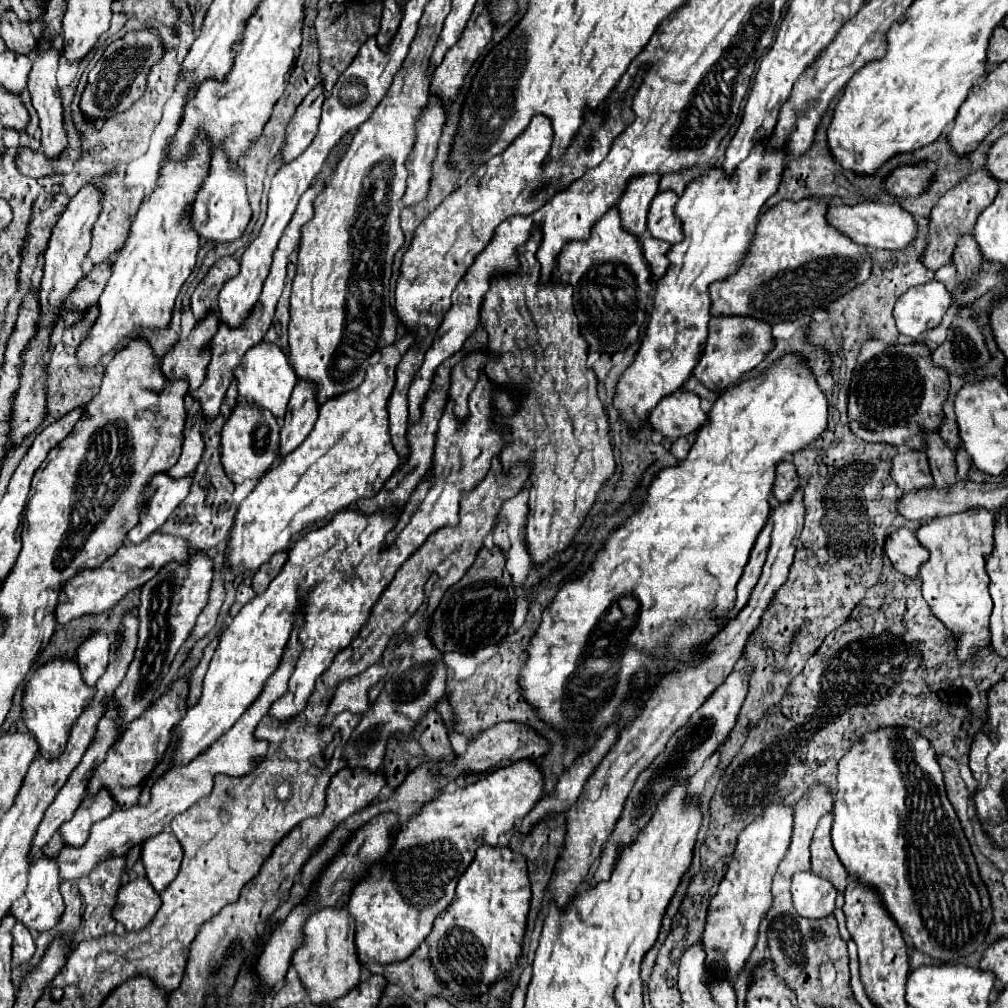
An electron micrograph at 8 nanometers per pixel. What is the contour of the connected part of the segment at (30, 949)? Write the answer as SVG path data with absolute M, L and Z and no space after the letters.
M19 922L13 928L13 936L15 936L15 940L13 940L13 964L21 966L33 958L35 942L33 942L31 932L25 926L21 926Z

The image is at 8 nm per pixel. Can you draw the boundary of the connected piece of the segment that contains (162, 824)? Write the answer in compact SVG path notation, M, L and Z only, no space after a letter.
M295 620L295 630L291 632L287 650L285 650L283 660L279 664L279 670L271 676L271 680L265 682L263 692L251 704L251 708L237 720L237 724L229 732L225 732L207 752L199 754L193 762L189 762L187 766L181 766L181 768L173 768L165 776L157 778L155 784L151 786L151 802L147 806L131 806L127 810L117 808L107 820L101 820L91 828L91 836L83 846L65 846L57 856L61 880L69 880L69 882L79 880L79 878L87 876L87 872L91 872L91 868L95 868L95 864L99 864L99 860L107 860L107 856L125 856L129 852L129 848L135 846L137 842L143 842L145 838L163 832L177 814L189 810L201 798L207 798L211 794L215 774L223 772L223 774L231 774L231 776L243 776L243 774L253 770L255 758L261 758L267 752L267 742L255 740L253 732L255 732L259 720L269 712L269 706L279 696L283 696L287 690L287 680L293 672L295 658L301 652L301 644L297 642L299 628L301 628L301 622Z

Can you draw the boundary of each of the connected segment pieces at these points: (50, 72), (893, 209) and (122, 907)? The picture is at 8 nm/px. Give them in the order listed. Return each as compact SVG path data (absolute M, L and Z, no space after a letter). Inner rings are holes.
M57 40L55 48L41 52L35 62L33 62L33 70L29 74L29 94L31 94L31 102L33 108L39 114L39 130L41 130L41 150L47 158L57 158L65 148L67 148L67 132L63 128L63 106L61 106L61 96L59 96L59 88L55 82L55 72L57 72L57 64L59 64L59 48L61 42Z
M833 198L829 204L829 220L853 242L865 244L867 248L885 248L885 250L907 248L915 240L915 232L917 232L915 218L907 210L899 208L899 204L861 202L861 204L849 206L841 198Z
M137 878L133 882L119 886L117 904L113 910L113 916L117 922L125 926L127 932L139 932L151 924L155 918L155 912L159 910L161 898L151 888L149 880Z

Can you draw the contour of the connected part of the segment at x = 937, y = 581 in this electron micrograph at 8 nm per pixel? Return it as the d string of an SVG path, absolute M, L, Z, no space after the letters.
M969 510L955 516L933 518L917 530L917 540L929 550L929 560L921 566L923 598L931 612L953 632L955 656L963 664L973 660L981 650L991 646L989 634L989 576L985 570L985 558L993 552L993 528L995 516L985 510Z

